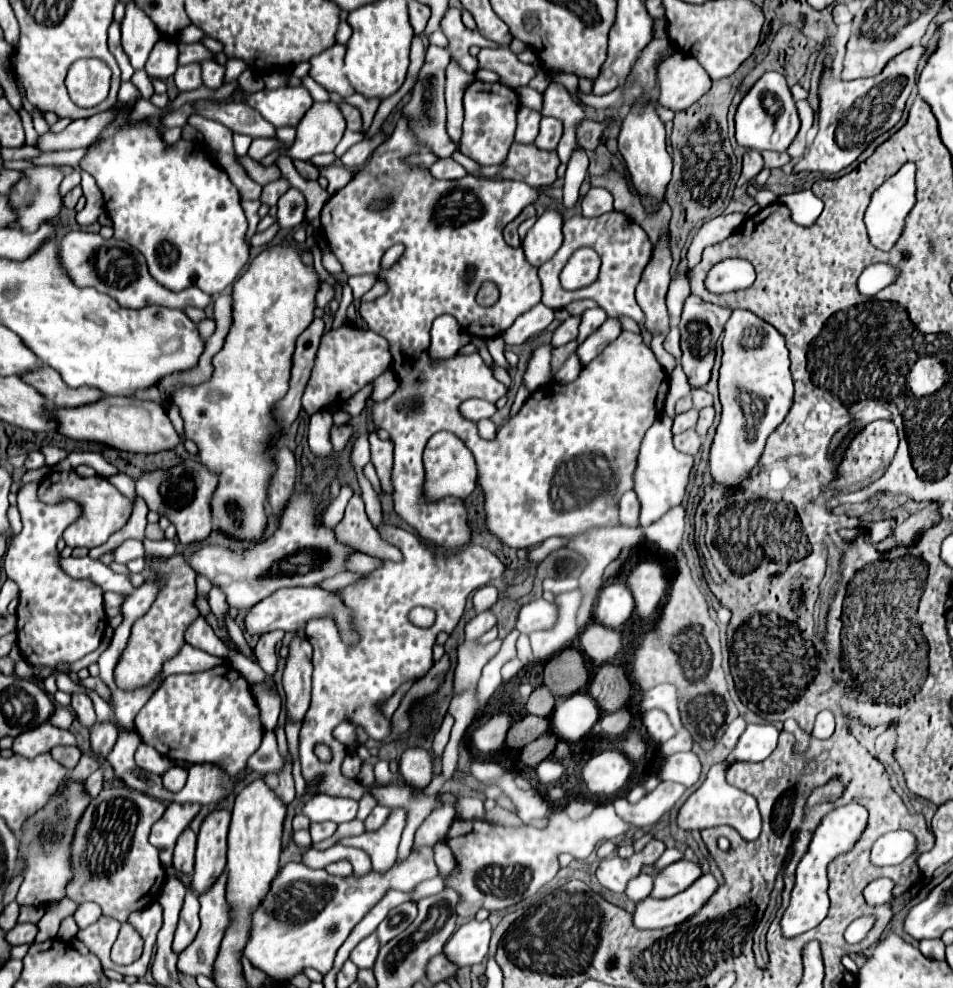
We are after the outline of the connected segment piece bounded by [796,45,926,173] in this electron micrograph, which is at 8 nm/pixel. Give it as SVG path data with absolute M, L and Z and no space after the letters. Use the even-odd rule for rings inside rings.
M910 47L888 61L888 65L874 77L842 81L834 79L832 55L824 61L824 71L818 87L818 135L810 147L810 153L798 161L796 169L800 171L818 171L818 173L838 173L864 151L868 139L874 141L884 131L892 129L904 111L906 99L916 85L916 67L926 47Z

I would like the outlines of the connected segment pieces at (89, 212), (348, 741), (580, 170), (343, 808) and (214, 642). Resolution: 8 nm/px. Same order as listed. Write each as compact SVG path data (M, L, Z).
M82 173L80 185L82 185L82 191L86 197L86 207L76 215L76 221L78 221L78 225L86 227L86 225L92 225L104 213L104 197L90 173Z
M349 721L338 725L334 729L333 735L335 739L338 739L338 741L344 743L346 746L356 746L358 744L356 729Z
M582 145L572 153L566 169L566 179L564 179L564 205L568 209L574 209L578 205L578 189L580 183L584 181L588 171L588 155Z
M314 795L302 807L302 813L312 823L320 823L320 821L346 823L356 819L356 811L358 811L358 803L354 799L330 797L330 795Z
M198 617L198 621L194 621L194 625L190 625L190 627L186 629L186 641L188 641L192 647L202 649L202 651L206 651L206 653L210 653L210 655L238 661L238 655L236 655L236 657L230 655L230 651L226 649L226 645L216 637L214 629L212 629L202 617Z

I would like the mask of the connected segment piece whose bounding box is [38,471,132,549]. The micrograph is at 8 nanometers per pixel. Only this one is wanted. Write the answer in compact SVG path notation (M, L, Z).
M62 471L62 473L50 473L40 481L38 487L38 499L46 505L58 505L62 501L76 501L80 503L80 517L66 527L64 541L70 547L98 547L102 545L114 531L122 529L130 515L132 515L132 501L122 495L114 485L110 485L104 477L78 477L74 471Z

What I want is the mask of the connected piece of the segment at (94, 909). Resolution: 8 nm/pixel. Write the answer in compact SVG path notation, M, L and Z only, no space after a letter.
M82 903L74 913L74 919L100 919L100 917L102 909L96 903Z

